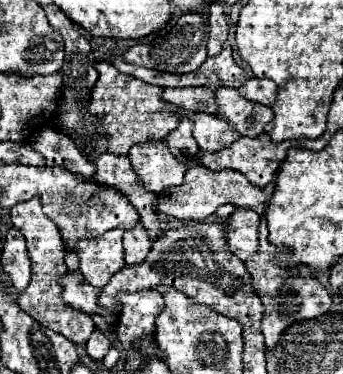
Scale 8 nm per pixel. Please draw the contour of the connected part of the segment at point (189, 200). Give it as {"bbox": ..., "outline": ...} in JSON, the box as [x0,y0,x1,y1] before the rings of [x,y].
{"bbox":[162,164,266,220],"outline":[[[196,164],[190,166],[190,182],[184,182],[180,186],[174,186],[166,192],[162,192],[162,214],[168,214],[172,218],[180,220],[204,220],[206,216],[214,214],[222,204],[234,204],[238,208],[250,208],[256,214],[266,212],[266,194],[262,188],[254,186],[244,174],[234,170],[222,170],[212,172],[210,168]]]}

